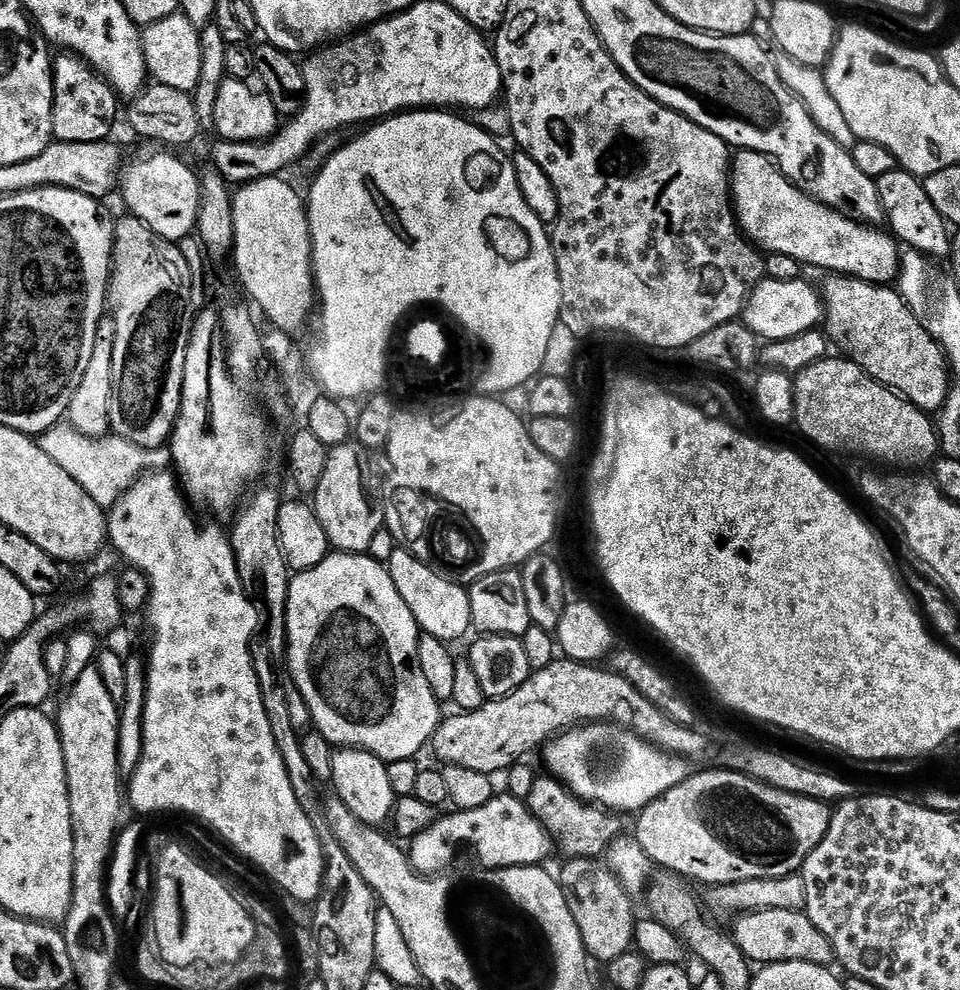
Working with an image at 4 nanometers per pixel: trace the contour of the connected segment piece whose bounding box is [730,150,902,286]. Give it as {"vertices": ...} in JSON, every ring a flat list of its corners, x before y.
{"vertices":[[760,152,735,153,730,164,730,199,734,205,736,219,747,239,759,246,765,253,778,252,781,257,799,260,801,265,813,264,816,268,825,268,825,273,850,276,854,280,865,280,867,284,888,286,897,279,900,271,902,252,897,241,887,231,876,226,861,224,841,212,819,204,813,196,805,196,783,176,780,169,768,157]]}

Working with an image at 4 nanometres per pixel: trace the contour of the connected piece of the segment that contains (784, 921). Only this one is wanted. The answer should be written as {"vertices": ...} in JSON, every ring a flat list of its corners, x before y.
{"vertices":[[760,908,757,912,735,917,736,925,730,928,730,935,740,947,740,952,756,966,806,962,807,964,831,965,836,959,830,946,830,938,810,922,807,912,801,910,770,910]]}

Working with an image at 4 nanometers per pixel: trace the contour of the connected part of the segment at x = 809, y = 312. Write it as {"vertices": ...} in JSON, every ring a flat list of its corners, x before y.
{"vertices":[[767,278,760,281,748,297,742,313,743,323,764,342,792,339,815,329,825,319,826,309,819,291,806,282,807,279,778,282]]}

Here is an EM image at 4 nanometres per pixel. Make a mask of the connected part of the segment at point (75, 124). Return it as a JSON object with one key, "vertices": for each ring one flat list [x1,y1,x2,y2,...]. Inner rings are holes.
{"vertices":[[65,51,57,55,52,62,52,135,57,141,66,142,98,142,107,141,116,124,116,103,118,97,108,81,100,73,95,72,82,57,74,52]]}

